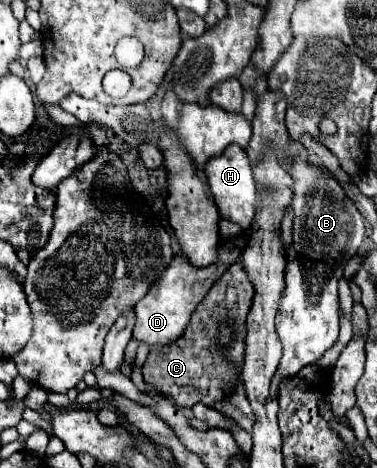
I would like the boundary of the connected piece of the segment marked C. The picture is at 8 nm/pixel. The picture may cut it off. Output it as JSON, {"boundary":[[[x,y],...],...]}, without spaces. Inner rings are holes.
{"boundary":[[[237,261],[231,269],[223,273],[221,279],[217,279],[217,283],[213,283],[205,299],[193,311],[191,321],[185,327],[183,335],[173,343],[169,343],[171,347],[149,351],[149,357],[143,363],[143,379],[147,391],[157,389],[181,407],[187,405],[191,407],[195,403],[213,405],[215,401],[221,401],[225,397],[223,387],[229,385],[243,367],[245,317],[249,313],[251,303],[253,303],[253,283],[249,283],[249,277],[245,275],[245,265]],[[227,319],[237,329],[237,339],[235,343],[229,345],[229,351],[223,351],[217,343],[217,331],[219,323]]]}

